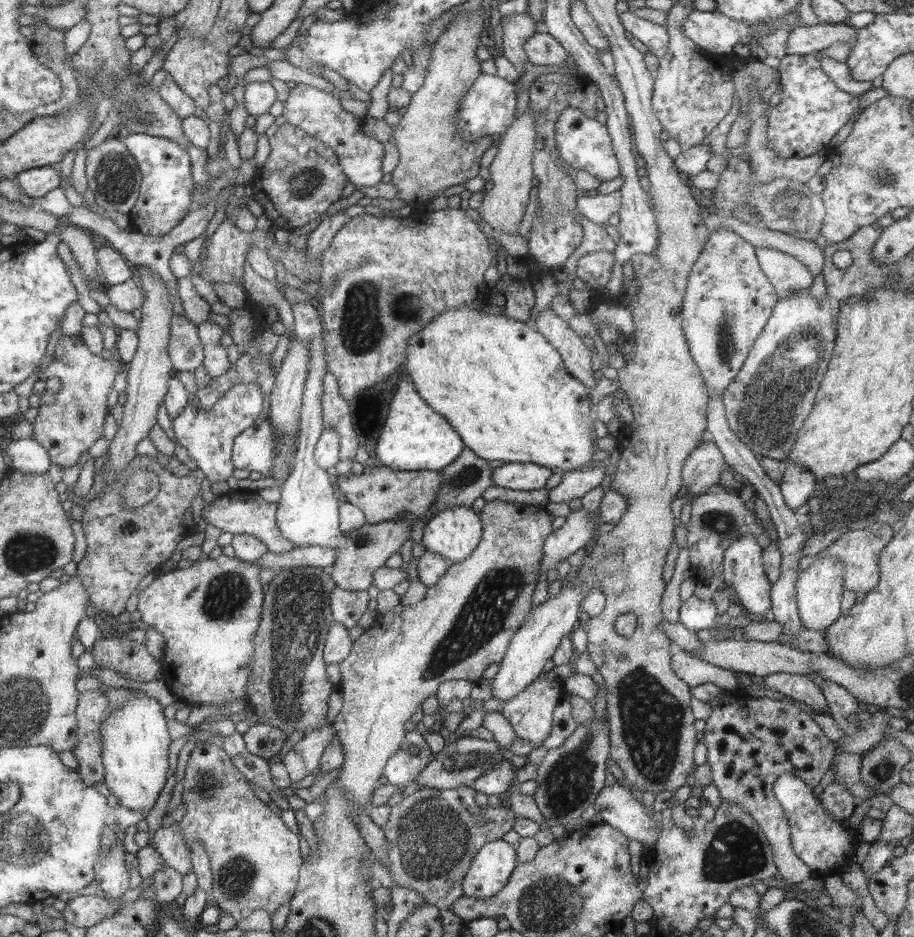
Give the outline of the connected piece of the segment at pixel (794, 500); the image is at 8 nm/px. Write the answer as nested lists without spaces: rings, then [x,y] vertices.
[[[784,461],[783,477],[780,485],[784,500],[788,506],[795,511],[798,506],[802,506],[813,494],[814,486],[817,483],[814,473],[802,465],[789,461]]]

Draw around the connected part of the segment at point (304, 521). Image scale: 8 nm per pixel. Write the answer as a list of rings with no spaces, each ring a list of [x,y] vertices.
[[[314,302],[291,305],[294,315],[294,334],[296,339],[306,341],[310,364],[308,377],[303,390],[298,444],[295,450],[293,469],[281,486],[281,498],[275,514],[280,534],[298,547],[329,546],[337,548],[342,540],[340,527],[340,500],[334,496],[334,484],[325,468],[317,463],[314,451],[321,434],[325,431],[324,405],[322,404],[323,378],[328,373],[324,360],[322,324]]]

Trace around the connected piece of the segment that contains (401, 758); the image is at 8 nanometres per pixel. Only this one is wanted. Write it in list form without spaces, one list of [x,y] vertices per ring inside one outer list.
[[[407,749],[396,751],[386,764],[384,775],[388,783],[398,786],[400,790],[410,786],[423,772],[424,766],[429,767],[430,750],[412,754]]]

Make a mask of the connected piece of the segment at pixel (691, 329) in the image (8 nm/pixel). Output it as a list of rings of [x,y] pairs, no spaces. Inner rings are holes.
[[[725,226],[715,228],[710,234],[708,243],[704,246],[700,258],[693,264],[693,270],[689,275],[688,291],[685,294],[681,316],[693,360],[697,362],[702,376],[705,377],[711,396],[711,394],[722,395],[741,373],[754,343],[764,334],[772,318],[778,294],[768,274],[761,267],[755,245],[751,245],[740,234]]]

